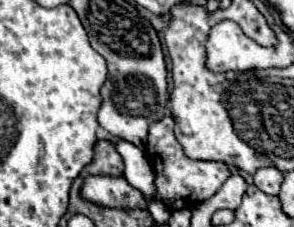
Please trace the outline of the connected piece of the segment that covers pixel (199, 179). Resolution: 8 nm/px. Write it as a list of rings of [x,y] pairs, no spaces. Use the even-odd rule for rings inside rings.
[[[165,115],[161,121],[153,123],[149,127],[149,137],[147,137],[145,151],[147,151],[147,155],[159,155],[157,159],[153,159],[157,195],[169,209],[175,211],[175,209],[189,209],[189,207],[213,197],[231,173],[229,173],[229,167],[225,163],[189,159],[185,155],[183,147],[179,145],[173,127],[175,127],[175,121],[173,121],[171,115]]]

